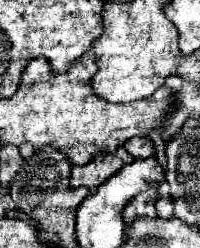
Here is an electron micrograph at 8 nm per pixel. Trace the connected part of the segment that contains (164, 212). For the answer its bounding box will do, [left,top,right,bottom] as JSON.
[155,196,173,218]

